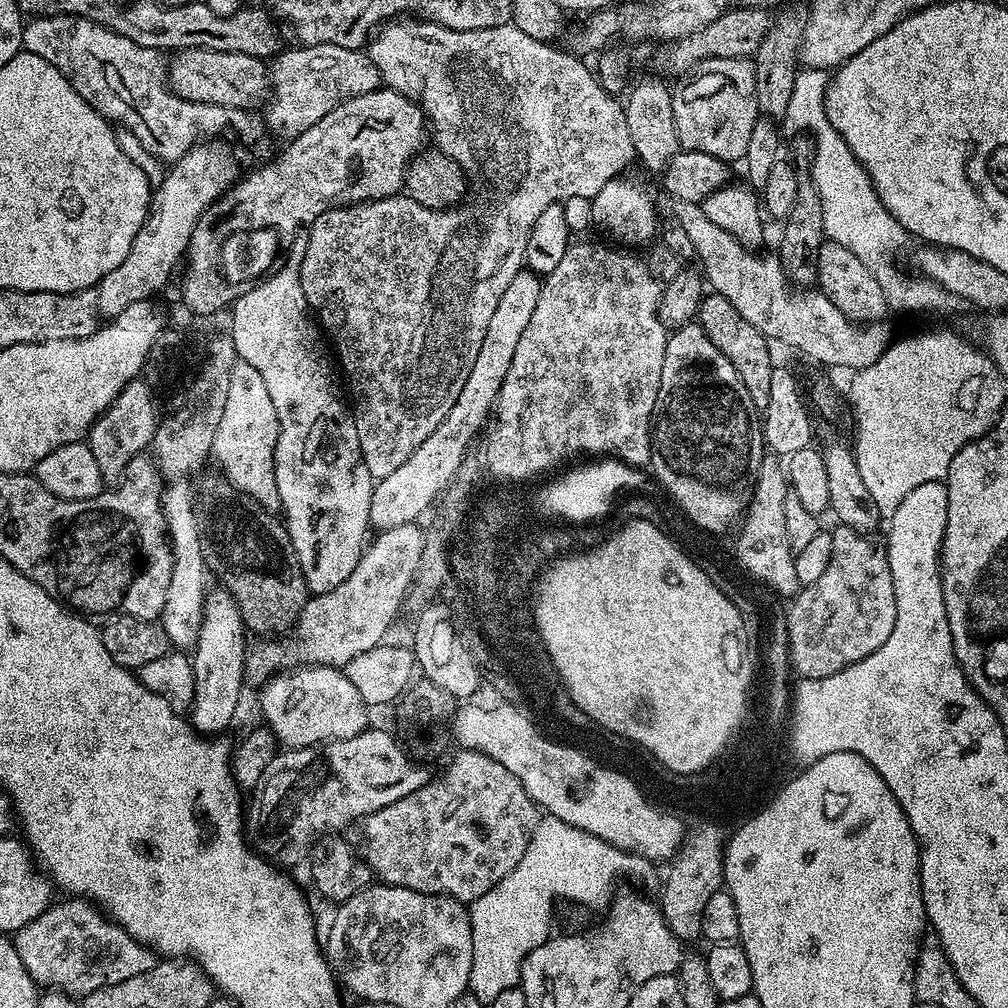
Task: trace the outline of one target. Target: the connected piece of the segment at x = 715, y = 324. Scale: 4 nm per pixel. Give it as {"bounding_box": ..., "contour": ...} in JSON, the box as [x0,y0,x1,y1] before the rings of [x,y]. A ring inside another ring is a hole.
{"bounding_box":[698,294,774,410],"contour":[[[715,294],[705,295],[701,299],[698,323],[702,330],[706,330],[710,342],[714,342],[714,346],[718,346],[718,350],[722,350],[722,354],[730,358],[730,366],[738,370],[738,378],[742,378],[742,386],[746,386],[746,394],[750,394],[754,406],[758,410],[764,409],[770,398],[770,374],[774,367],[772,352],[768,349],[768,337],[750,326],[750,322],[746,322],[746,318],[742,318],[742,314],[734,310],[734,306],[726,297]]]}

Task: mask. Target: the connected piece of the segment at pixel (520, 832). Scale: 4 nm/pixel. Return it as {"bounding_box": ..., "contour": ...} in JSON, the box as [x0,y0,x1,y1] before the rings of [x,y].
{"bounding_box":[358,752,542,906],"contour":[[[482,752],[457,753],[441,776],[359,821],[358,855],[393,888],[453,896],[468,906],[522,862],[542,812],[502,762]]]}

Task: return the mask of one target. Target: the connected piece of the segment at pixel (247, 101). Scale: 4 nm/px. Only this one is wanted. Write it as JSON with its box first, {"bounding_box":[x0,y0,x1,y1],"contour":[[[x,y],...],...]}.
{"bounding_box":[166,48,270,108],"contour":[[[201,48],[179,49],[166,68],[169,88],[179,97],[199,104],[222,105],[224,107],[247,108],[246,106],[263,101],[270,90],[270,70],[259,56],[233,53],[232,51],[202,50]]]}

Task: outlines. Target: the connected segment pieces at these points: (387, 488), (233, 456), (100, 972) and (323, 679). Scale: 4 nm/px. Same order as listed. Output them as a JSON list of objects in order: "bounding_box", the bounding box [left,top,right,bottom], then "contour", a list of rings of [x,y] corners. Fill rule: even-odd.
[{"bounding_box":[368,270,541,533],"contour":[[[522,270],[514,274],[514,280],[506,286],[498,307],[494,309],[490,326],[486,326],[486,338],[482,338],[482,350],[478,350],[474,370],[470,370],[470,378],[466,378],[462,391],[458,393],[458,402],[450,406],[450,414],[438,422],[434,434],[430,434],[430,438],[410,454],[407,462],[394,470],[394,474],[386,474],[386,478],[375,481],[368,522],[377,533],[394,526],[417,523],[421,519],[419,516],[428,507],[431,509],[441,493],[455,481],[452,479],[468,452],[468,443],[479,434],[480,427],[482,432],[484,422],[487,418],[489,421],[493,413],[502,382],[510,370],[510,362],[514,362],[514,350],[518,350],[518,338],[522,338],[522,330],[526,330],[530,322],[529,301],[540,295],[541,287],[541,277],[532,271]]]},{"bounding_box":[218,359,280,508],"contour":[[[237,359],[236,364],[232,367],[230,374],[230,394],[226,394],[226,410],[222,410],[222,422],[218,422],[218,430],[221,432],[219,438],[219,453],[221,455],[221,469],[228,469],[228,475],[236,484],[244,488],[245,491],[252,492],[258,498],[258,502],[263,505],[275,505],[280,508],[280,499],[278,498],[278,484],[274,478],[274,450],[276,449],[276,442],[278,440],[278,414],[274,410],[274,402],[270,402],[270,394],[266,391],[266,382],[262,382],[262,374],[258,374],[258,370],[254,370],[254,366],[250,366],[242,359]]]},{"bounding_box":[14,898,158,998],"contour":[[[64,898],[61,904],[53,903],[45,912],[38,914],[38,918],[26,922],[26,926],[14,933],[14,943],[18,958],[22,958],[22,966],[26,966],[30,978],[36,981],[37,985],[64,992],[73,998],[83,998],[94,990],[102,990],[106,986],[126,982],[126,978],[146,974],[158,963],[151,948],[145,948],[97,905],[83,898]]]},{"bounding_box":[259,666,369,749],"contour":[[[304,666],[299,670],[285,670],[269,679],[259,689],[260,712],[264,715],[263,723],[275,734],[277,741],[289,749],[311,748],[314,744],[322,744],[330,740],[354,738],[364,731],[369,723],[369,709],[359,696],[354,683],[344,676],[338,668],[327,666]]]}]

